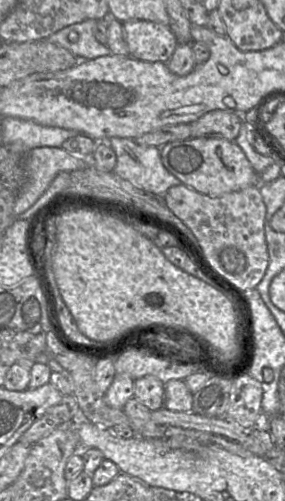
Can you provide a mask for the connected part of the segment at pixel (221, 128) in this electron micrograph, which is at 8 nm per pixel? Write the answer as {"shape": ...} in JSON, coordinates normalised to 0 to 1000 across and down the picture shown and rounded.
{"shape":[[[747,220],[667,246],[667,275],[775,275],[825,281],[846,248],[821,222]]]}

